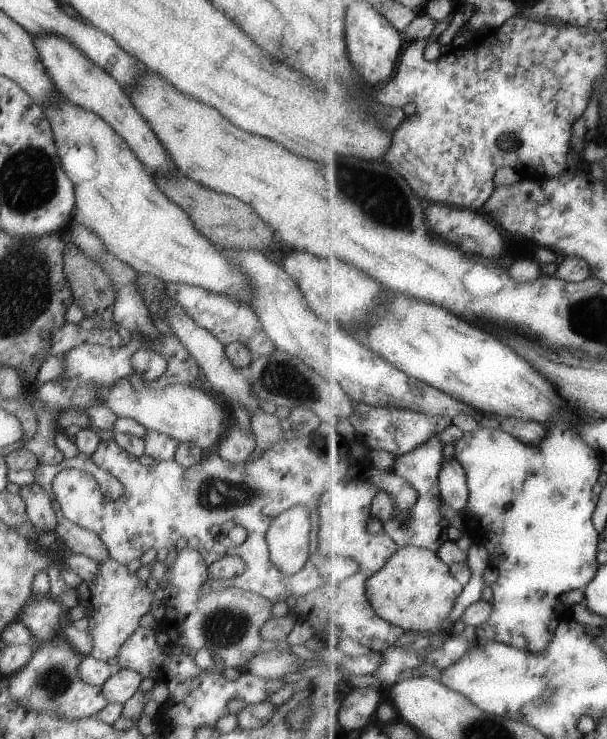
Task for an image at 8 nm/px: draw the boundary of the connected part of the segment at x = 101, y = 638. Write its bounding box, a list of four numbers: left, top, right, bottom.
[76,556,153,662]

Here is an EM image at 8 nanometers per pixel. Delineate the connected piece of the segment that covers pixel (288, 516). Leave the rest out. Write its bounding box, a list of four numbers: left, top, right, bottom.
[265,504,311,575]

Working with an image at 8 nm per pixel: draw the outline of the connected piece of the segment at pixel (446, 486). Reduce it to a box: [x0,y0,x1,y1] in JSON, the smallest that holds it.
[441,457,472,514]

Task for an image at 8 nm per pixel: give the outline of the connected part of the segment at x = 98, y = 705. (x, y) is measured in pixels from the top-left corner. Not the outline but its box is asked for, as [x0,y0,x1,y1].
[8,635,109,720]

